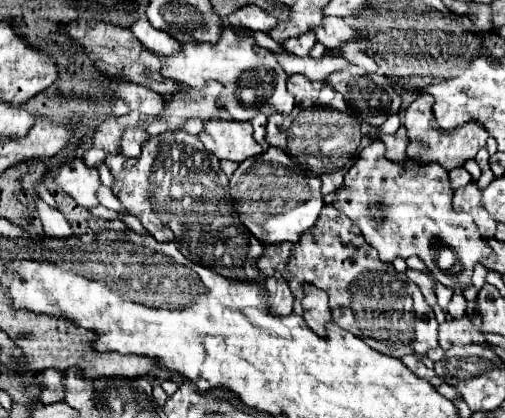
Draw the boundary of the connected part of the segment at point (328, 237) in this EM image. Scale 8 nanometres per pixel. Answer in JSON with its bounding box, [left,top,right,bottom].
[257,205,437,359]

